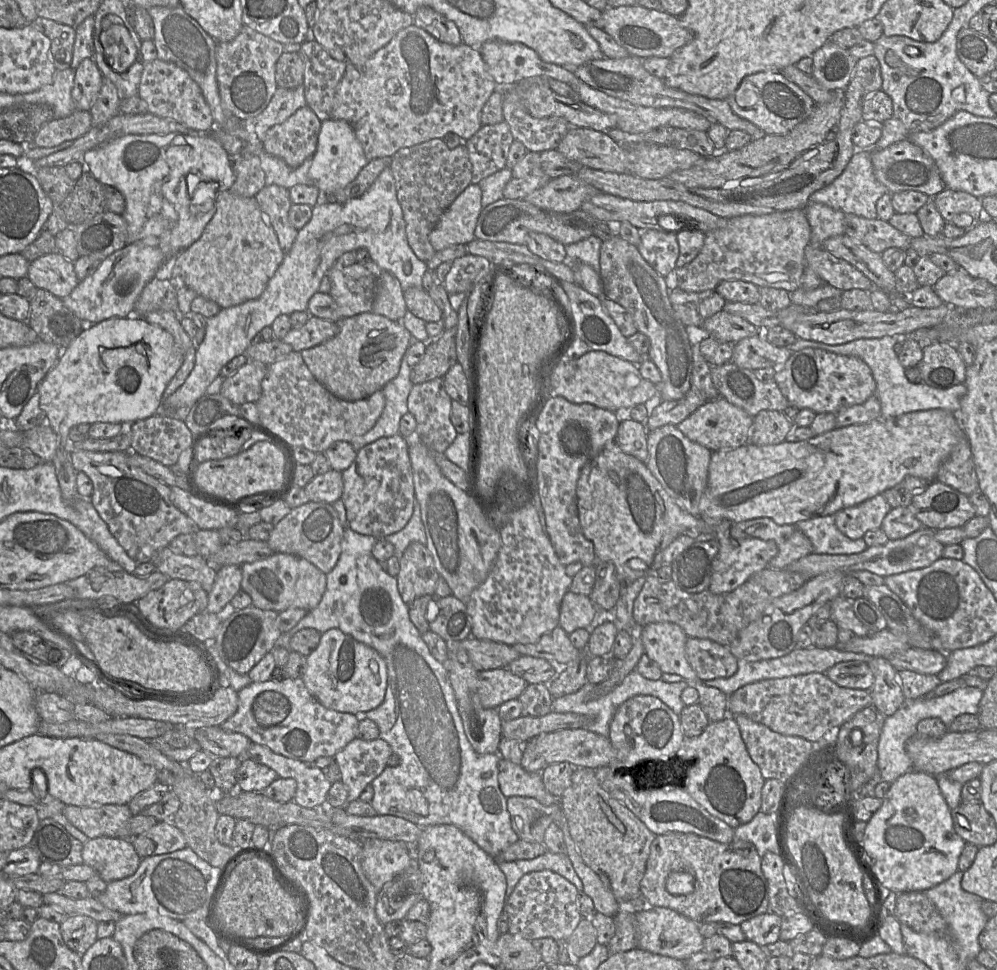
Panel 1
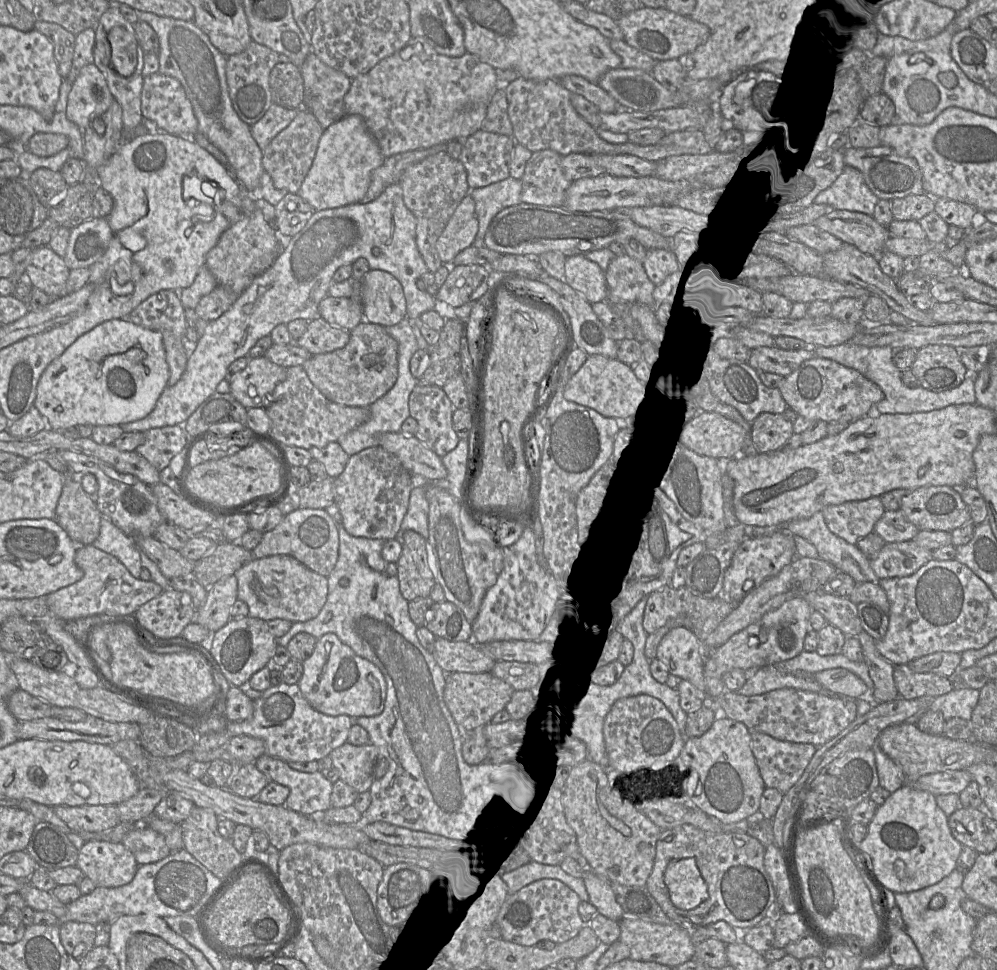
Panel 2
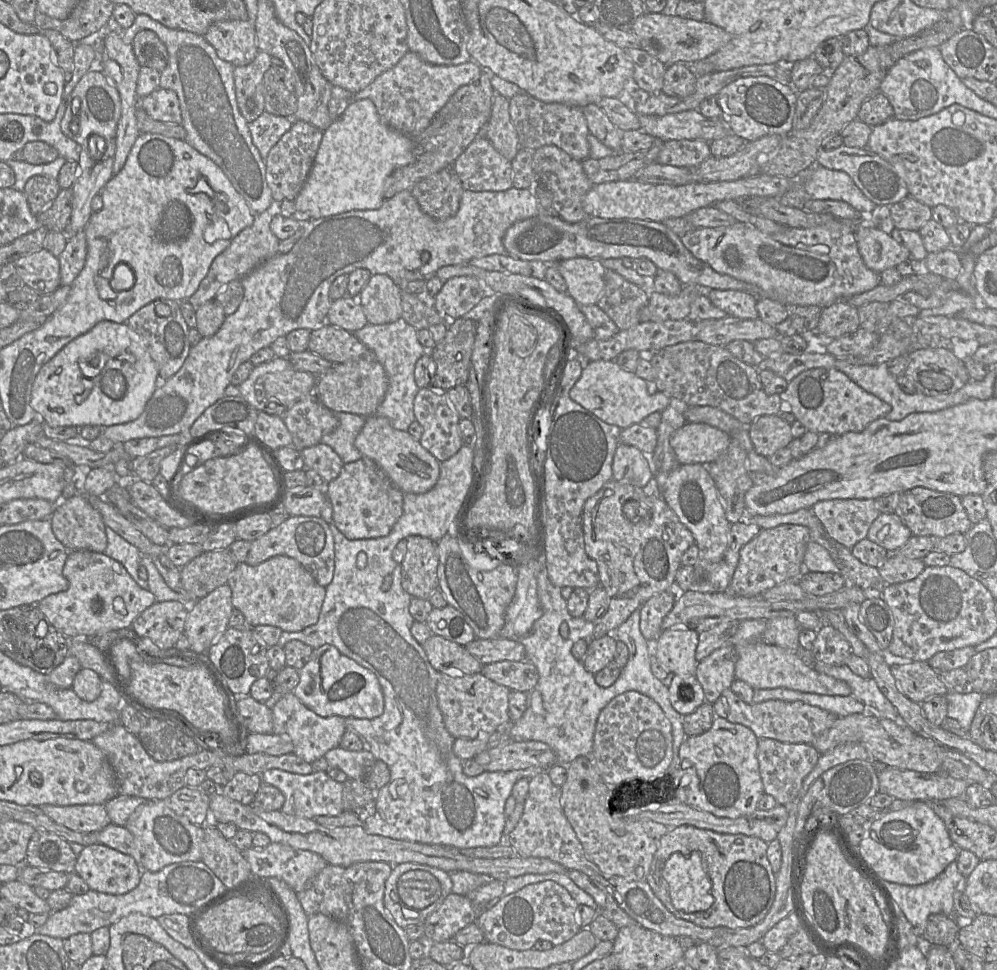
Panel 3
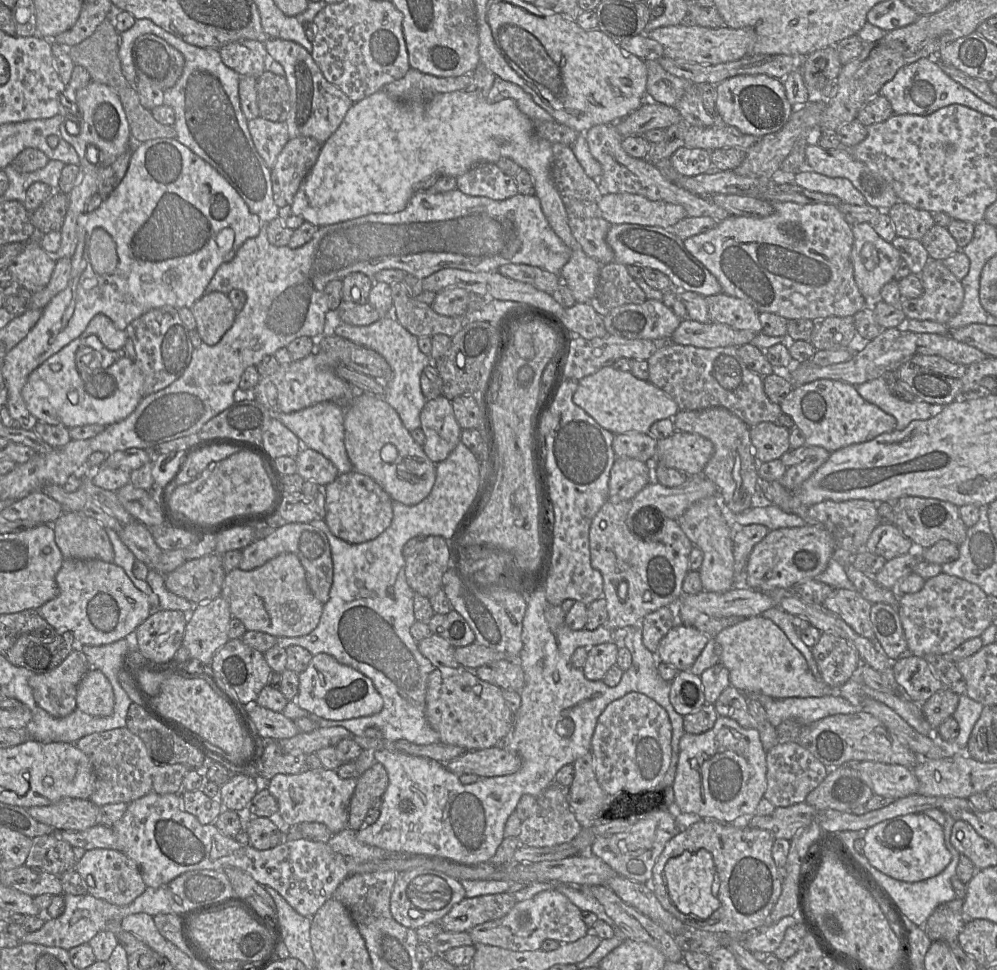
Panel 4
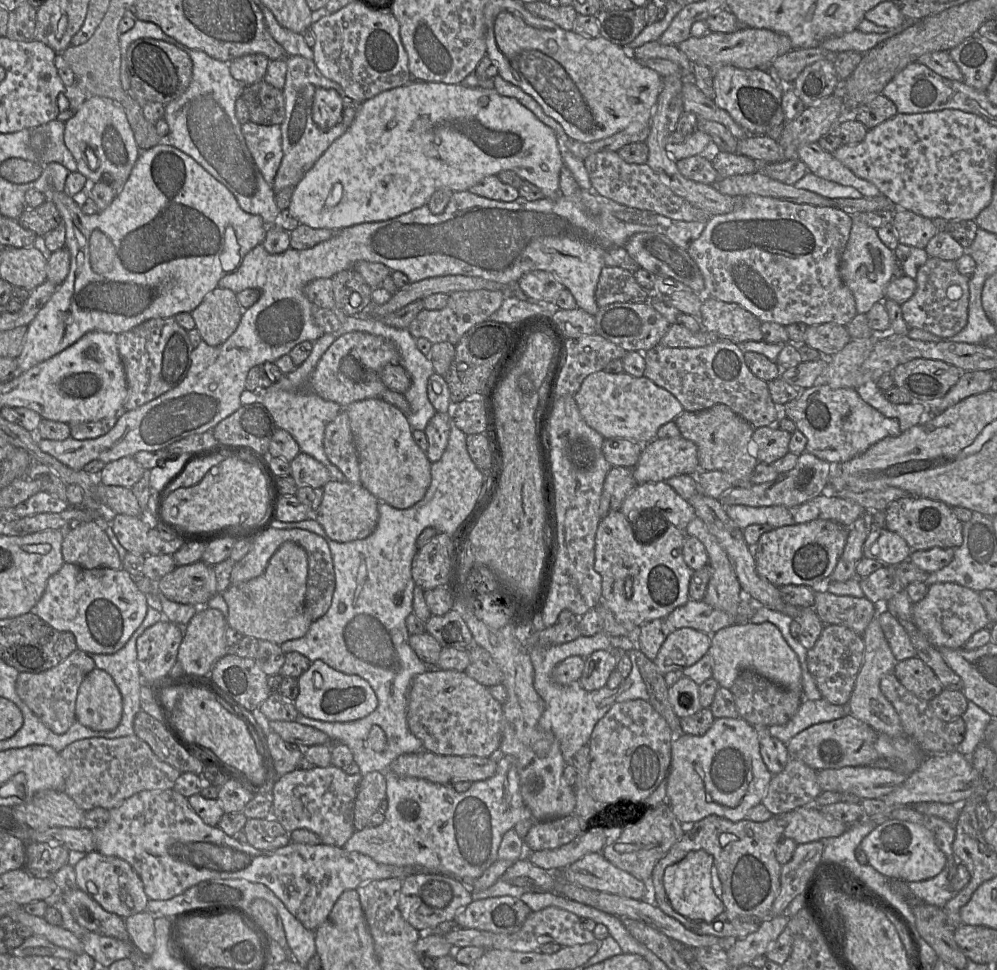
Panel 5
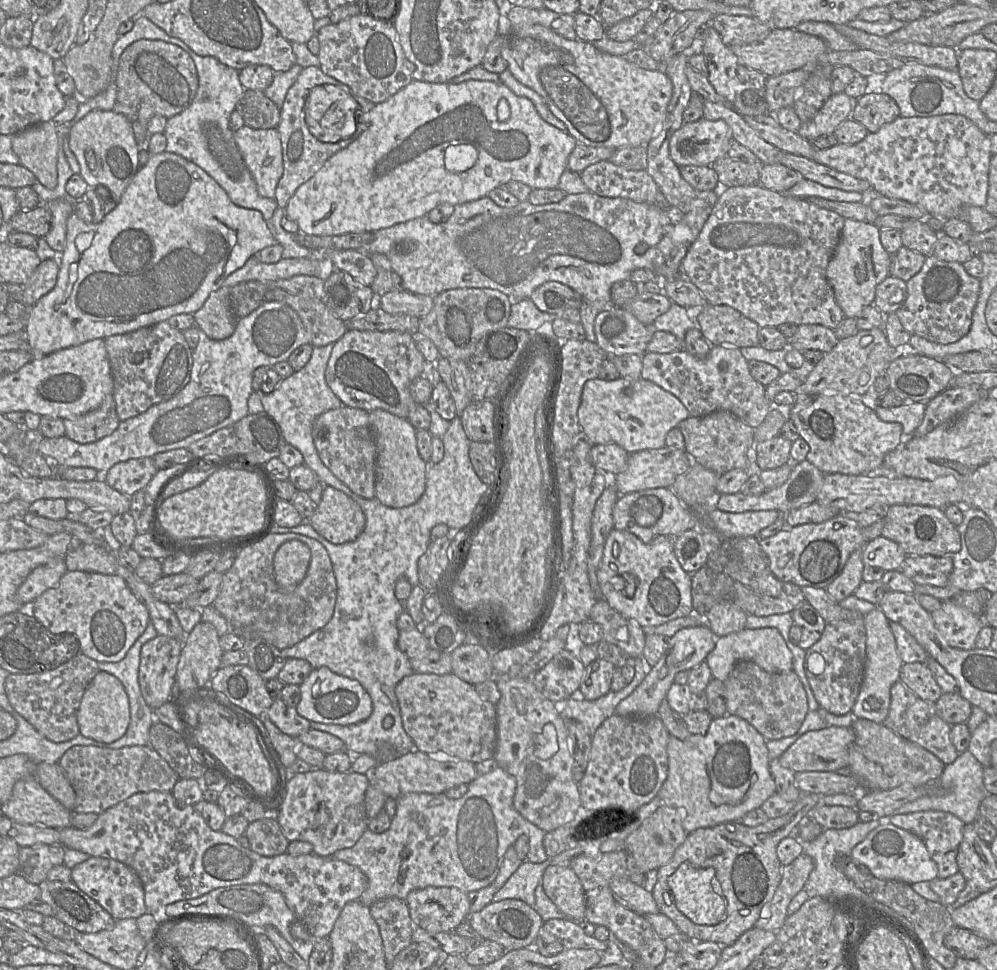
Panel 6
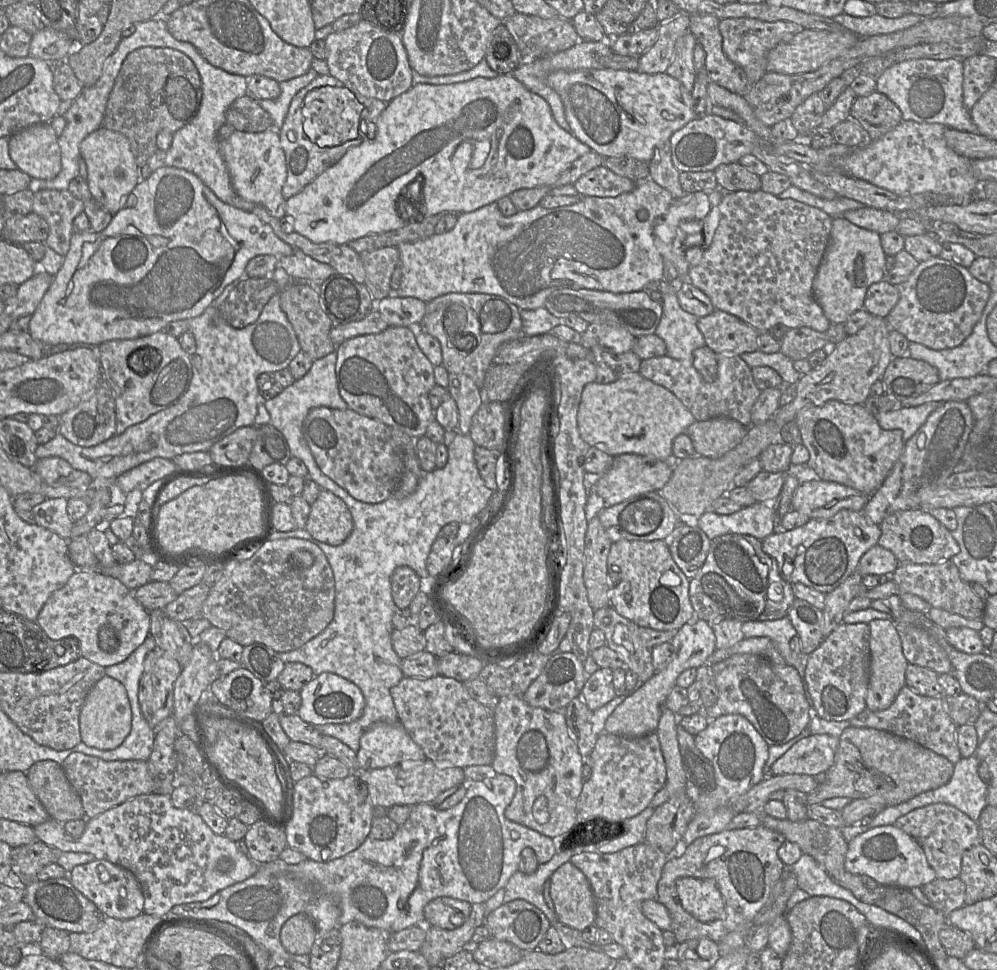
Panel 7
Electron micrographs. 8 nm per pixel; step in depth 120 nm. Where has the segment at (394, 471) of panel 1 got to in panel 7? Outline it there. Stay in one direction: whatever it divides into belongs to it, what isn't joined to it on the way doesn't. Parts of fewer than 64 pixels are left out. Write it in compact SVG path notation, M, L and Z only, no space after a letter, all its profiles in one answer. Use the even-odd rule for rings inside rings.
M321 489L311 504L305 529L317 540L341 545L353 530L353 518L346 503L331 491Z

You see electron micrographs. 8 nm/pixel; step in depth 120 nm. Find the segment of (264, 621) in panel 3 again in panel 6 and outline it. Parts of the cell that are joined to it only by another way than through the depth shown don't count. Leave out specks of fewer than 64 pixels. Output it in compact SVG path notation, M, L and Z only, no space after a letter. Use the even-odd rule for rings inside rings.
M299 540L284 542L273 559L275 581L282 592L292 592L306 576L311 560L310 548Z

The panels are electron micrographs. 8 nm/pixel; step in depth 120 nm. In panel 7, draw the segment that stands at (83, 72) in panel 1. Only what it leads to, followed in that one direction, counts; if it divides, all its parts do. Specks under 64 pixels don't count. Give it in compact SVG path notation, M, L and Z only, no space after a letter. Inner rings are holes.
M103 126L89 134L80 144L81 158L87 167L86 182L92 198L106 211L116 214L135 186L140 182L140 168L131 151L128 138Z

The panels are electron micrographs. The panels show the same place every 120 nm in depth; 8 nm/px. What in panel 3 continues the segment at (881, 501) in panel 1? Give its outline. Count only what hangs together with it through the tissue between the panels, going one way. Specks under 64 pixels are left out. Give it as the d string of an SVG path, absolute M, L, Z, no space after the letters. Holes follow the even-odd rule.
M831 499L815 503L812 513L827 535L851 549L867 537L869 527L879 516L874 499Z

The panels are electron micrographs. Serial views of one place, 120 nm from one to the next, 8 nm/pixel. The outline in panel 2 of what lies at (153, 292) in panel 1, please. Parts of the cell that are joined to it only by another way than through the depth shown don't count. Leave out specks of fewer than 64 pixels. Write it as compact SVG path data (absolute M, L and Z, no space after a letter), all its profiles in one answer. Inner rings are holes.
M161 290L152 294L127 318L132 323L153 331L170 331L181 337L182 341L188 325L179 291L175 290Z

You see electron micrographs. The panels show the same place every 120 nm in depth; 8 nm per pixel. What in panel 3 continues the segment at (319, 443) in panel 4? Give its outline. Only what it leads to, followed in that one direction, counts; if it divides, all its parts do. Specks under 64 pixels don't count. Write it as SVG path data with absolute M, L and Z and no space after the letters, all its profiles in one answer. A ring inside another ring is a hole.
M339 412L336 429L323 436L321 443L330 446L341 458L344 464L355 462L363 457L354 445L355 438L363 428L367 417Z

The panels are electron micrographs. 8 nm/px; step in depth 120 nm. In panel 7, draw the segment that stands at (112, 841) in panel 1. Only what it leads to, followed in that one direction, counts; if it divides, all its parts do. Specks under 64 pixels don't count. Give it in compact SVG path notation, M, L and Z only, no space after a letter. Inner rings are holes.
M95 859L75 866L68 877L72 885L92 901L106 917L131 919L144 912L144 895L138 879L131 871L119 865L108 860Z

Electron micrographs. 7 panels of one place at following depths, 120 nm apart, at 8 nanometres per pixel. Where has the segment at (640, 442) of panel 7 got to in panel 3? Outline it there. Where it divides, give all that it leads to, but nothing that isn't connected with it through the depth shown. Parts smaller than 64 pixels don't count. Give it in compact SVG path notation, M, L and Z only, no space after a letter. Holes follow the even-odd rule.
M614 360L584 362L581 376L571 388L569 396L605 423L621 429L641 423L654 412L662 412L670 403L670 397L658 391L654 381L646 382L635 372L620 367Z

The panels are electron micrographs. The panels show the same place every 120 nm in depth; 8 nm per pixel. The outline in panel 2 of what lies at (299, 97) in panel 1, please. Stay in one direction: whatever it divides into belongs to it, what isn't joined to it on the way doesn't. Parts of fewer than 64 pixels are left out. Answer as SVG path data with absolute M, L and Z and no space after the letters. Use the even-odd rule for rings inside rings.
M271 104L263 117L250 126L251 135L263 151L271 140L282 131L297 115L298 109L284 108Z

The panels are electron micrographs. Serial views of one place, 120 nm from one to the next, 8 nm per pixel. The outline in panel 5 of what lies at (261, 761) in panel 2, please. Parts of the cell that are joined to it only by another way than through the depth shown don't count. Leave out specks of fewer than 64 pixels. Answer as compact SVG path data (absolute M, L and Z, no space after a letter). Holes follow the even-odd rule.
M333 765L313 767L311 770L295 769L274 782L271 790L271 816L288 833L304 828L316 833L323 844L343 847L355 832L353 809L362 778L360 773L348 775Z

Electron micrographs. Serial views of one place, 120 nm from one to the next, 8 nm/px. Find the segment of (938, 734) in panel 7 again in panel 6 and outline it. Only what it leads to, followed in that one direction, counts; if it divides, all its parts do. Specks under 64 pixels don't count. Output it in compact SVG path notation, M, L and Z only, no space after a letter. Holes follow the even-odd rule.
M898 680L890 690L889 712L883 725L902 737L920 745L938 757L945 765L953 763L960 754L951 741L952 725L938 714L933 702L924 701Z

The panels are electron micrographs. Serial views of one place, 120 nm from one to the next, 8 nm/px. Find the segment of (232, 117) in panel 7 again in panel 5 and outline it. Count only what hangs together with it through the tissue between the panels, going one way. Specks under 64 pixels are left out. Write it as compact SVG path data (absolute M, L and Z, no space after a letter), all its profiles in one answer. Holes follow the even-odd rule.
M264 79L245 86L241 98L248 107L249 119L259 125L280 125L285 118L285 98L282 90Z

